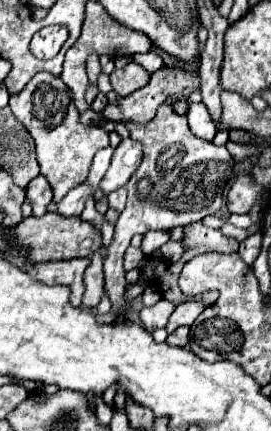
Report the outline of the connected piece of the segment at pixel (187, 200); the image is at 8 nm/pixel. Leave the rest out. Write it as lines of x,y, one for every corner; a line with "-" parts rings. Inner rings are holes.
161,104
155,118
147,124
126,121
133,140
143,144
143,162
131,176
127,190
127,206
115,224
115,236
107,248
107,260
103,262
105,286
113,304
113,312
123,312
123,292
125,292
125,270
123,256
133,234
145,234
147,230
169,230
175,226
187,226
189,222
201,220
215,214
223,206
225,184
231,178
233,158
225,146
215,146
213,142
197,138
189,126
187,118
171,110
169,104
-
149,182
153,184
153,196
149,196

